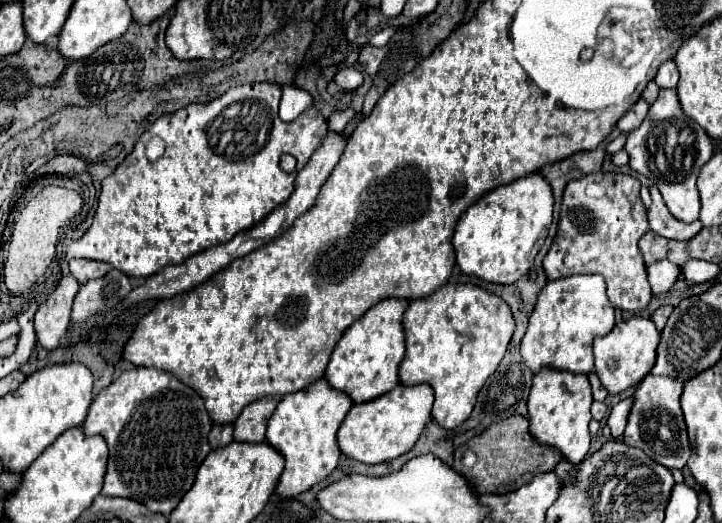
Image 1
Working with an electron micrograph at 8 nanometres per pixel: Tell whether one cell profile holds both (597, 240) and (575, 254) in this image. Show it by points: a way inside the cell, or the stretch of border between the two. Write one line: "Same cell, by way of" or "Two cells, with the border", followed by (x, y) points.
Same cell, by way of (584, 240)

